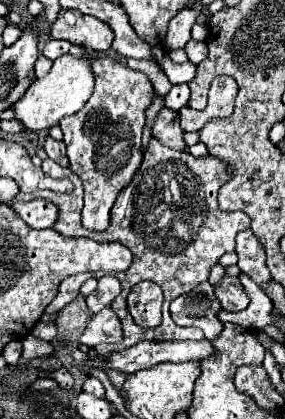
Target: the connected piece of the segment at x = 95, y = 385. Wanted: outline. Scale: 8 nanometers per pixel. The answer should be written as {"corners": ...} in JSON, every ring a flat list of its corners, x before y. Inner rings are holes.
{"corners":[[86,378,86,382,84,382,84,392,90,392,90,394,94,394,96,398,104,398,104,386,102,386,102,382,98,380,98,378]]}

